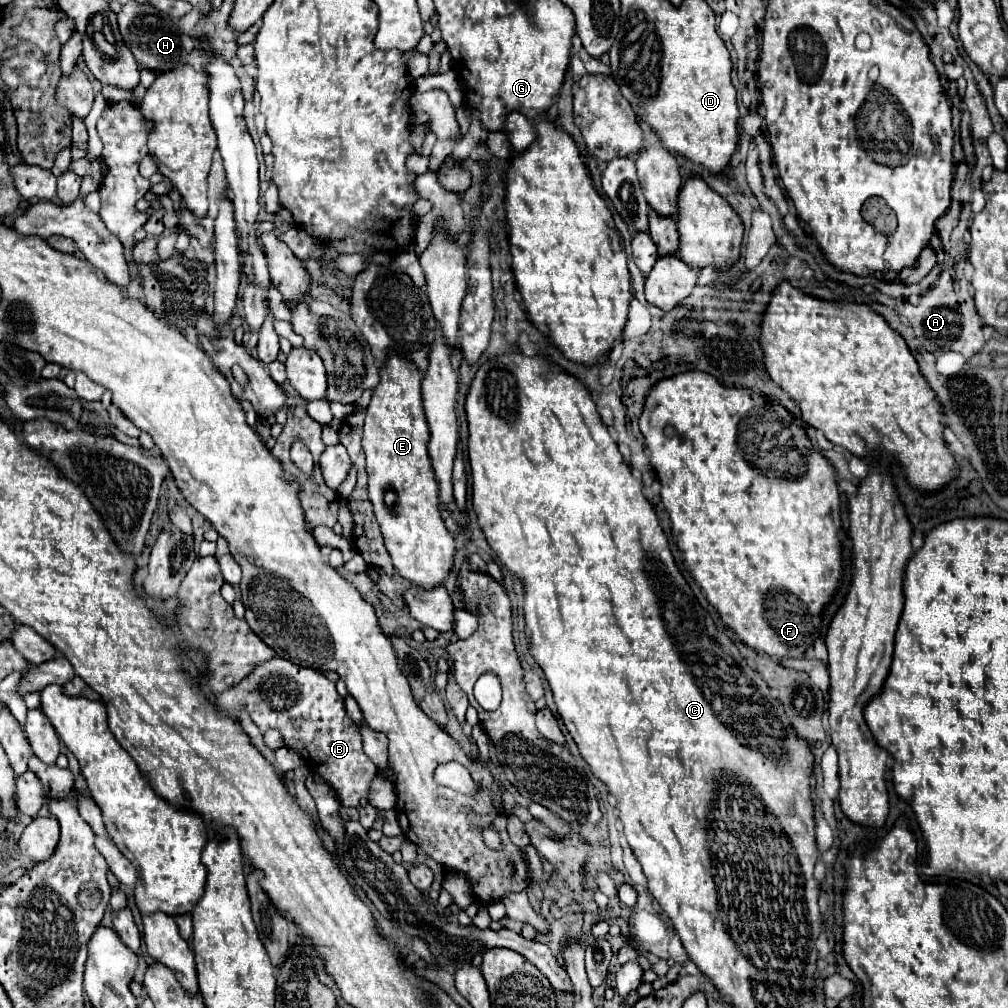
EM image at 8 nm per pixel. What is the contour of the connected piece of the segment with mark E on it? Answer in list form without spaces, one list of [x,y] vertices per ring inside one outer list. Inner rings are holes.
[[[389,351],[385,365],[379,369],[379,385],[373,389],[369,411],[365,411],[363,451],[367,457],[369,499],[373,503],[373,511],[385,537],[385,547],[391,555],[395,571],[423,589],[431,589],[447,579],[455,555],[453,535],[445,529],[439,513],[437,481],[427,455],[427,441],[429,427],[421,403],[421,373],[417,367],[413,367],[413,363],[409,363],[409,359],[395,355],[395,351]]]

